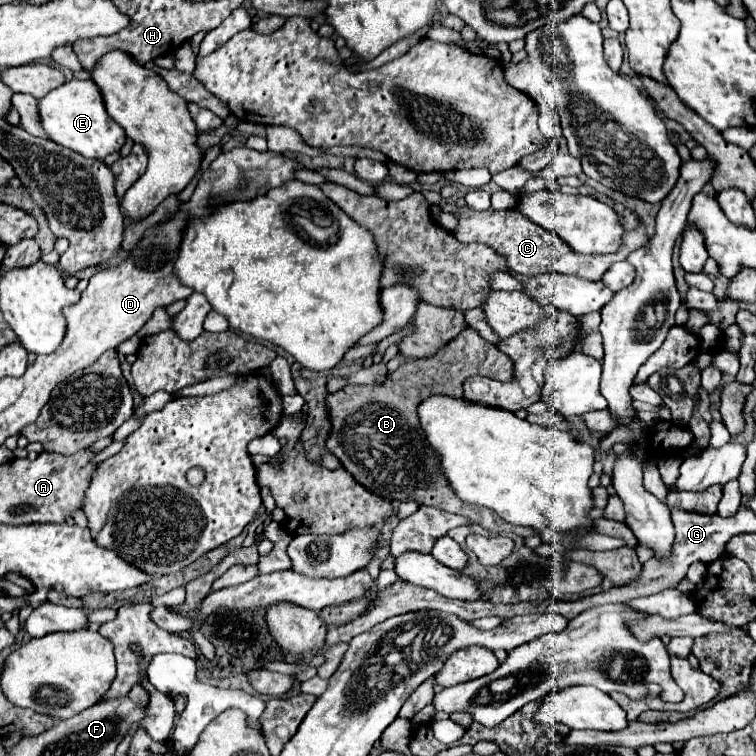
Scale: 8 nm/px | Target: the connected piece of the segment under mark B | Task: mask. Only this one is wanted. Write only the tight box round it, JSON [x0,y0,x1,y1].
[326,328,534,538]

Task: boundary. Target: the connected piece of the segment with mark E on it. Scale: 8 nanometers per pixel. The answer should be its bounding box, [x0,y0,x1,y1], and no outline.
[38,80,126,160]

